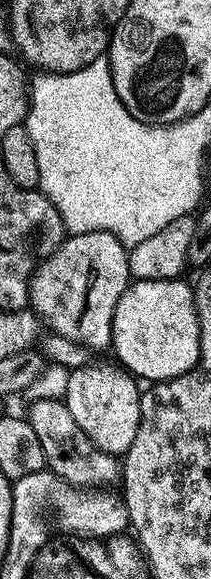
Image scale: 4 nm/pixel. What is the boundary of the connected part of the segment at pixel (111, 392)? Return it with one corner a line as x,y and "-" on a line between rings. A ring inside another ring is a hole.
89,365
71,372
69,387
66,389
63,400
70,409
70,417
74,417
74,421
78,423
78,429
95,447
102,449
106,455
122,457
130,449
130,445
134,445
134,435
138,433
141,394
141,384
131,374
121,371
119,366
95,367
95,365

